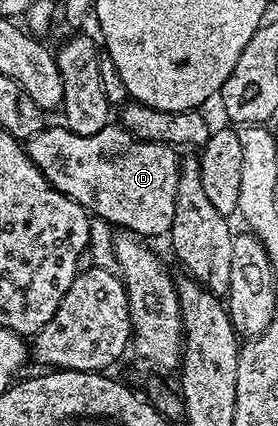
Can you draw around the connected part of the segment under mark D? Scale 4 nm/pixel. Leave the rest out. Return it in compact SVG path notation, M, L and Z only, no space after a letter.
M63 124L45 125L43 130L26 140L28 158L42 172L46 181L58 192L70 196L89 215L102 218L113 227L131 230L137 236L167 235L174 224L174 200L178 192L180 158L166 142L141 142L119 124L103 126L90 136L76 134Z

